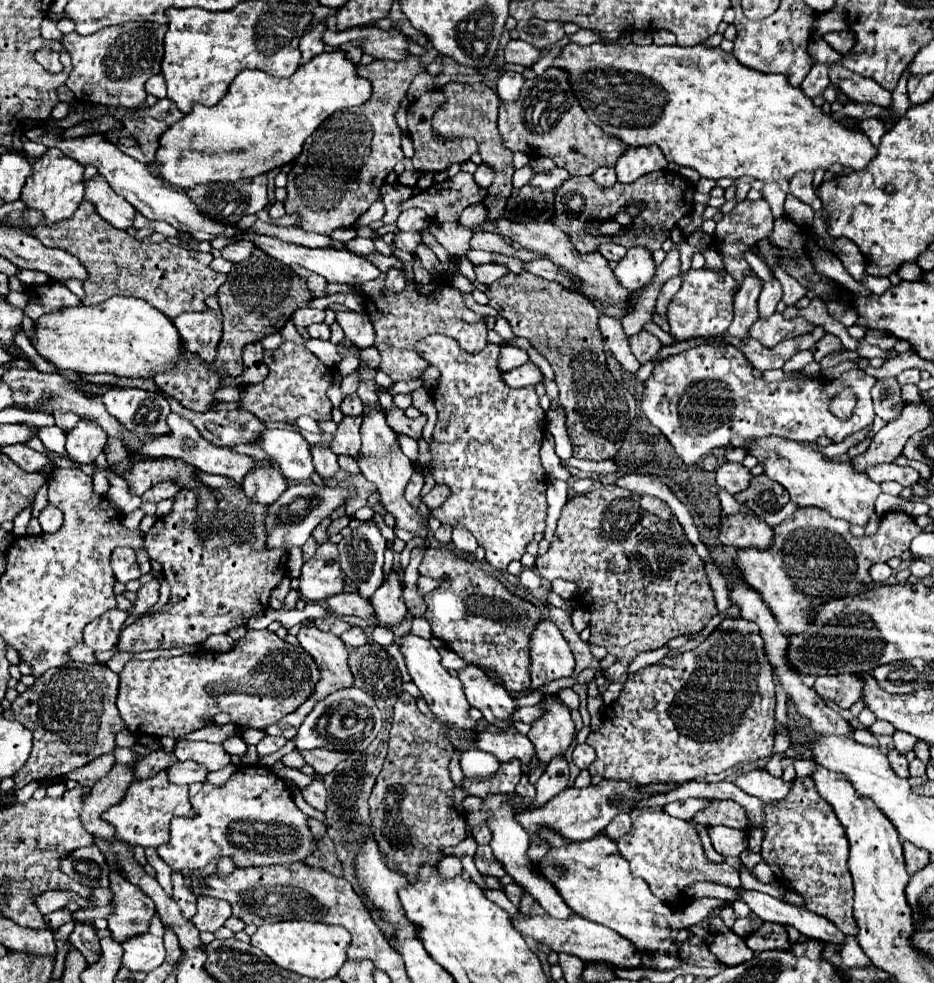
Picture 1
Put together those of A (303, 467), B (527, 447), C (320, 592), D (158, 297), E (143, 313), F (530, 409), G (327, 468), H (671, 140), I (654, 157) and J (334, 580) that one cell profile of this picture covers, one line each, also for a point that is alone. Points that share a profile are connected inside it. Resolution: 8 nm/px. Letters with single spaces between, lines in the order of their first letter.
A
B F
C J
D
E
G
H
I

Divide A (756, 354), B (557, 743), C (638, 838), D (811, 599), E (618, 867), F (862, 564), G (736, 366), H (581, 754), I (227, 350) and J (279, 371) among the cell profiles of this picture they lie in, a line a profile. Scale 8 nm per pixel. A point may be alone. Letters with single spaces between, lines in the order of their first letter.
A
B
C
D F
E
G
H
I
J

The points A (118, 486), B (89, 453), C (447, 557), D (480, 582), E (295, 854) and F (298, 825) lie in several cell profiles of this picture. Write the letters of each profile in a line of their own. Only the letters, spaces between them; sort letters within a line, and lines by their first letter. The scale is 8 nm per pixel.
A
B
C D
E F

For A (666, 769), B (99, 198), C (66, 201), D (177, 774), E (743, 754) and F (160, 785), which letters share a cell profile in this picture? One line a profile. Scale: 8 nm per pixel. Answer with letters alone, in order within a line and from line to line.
A E
B
C
D
F

